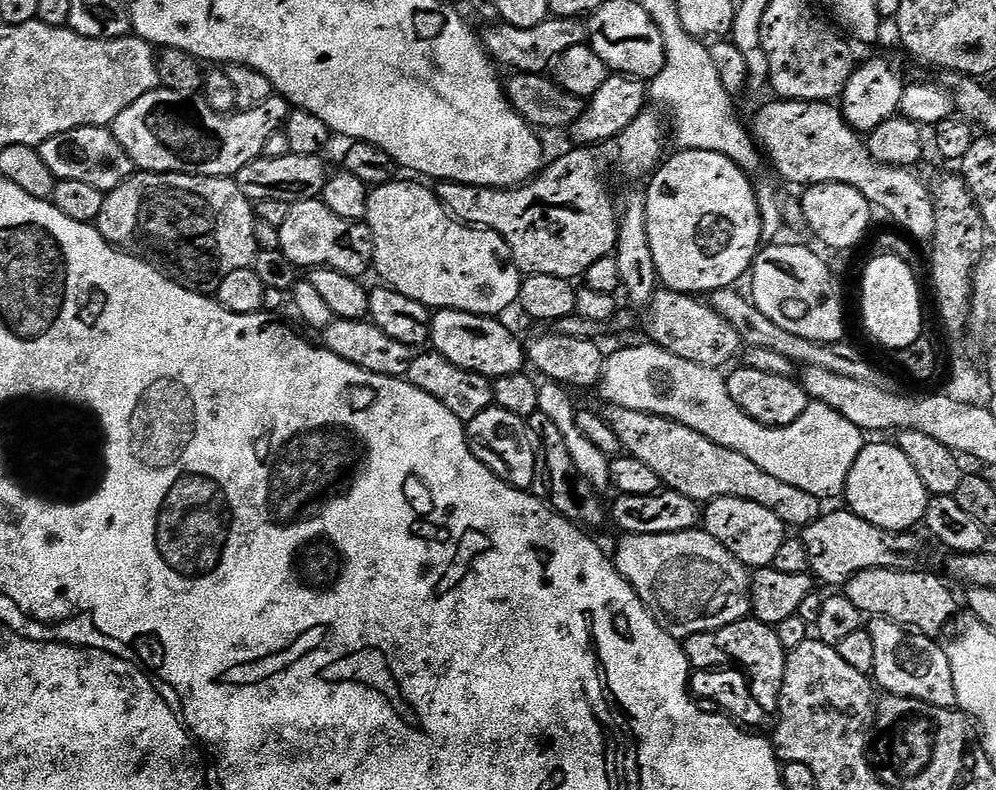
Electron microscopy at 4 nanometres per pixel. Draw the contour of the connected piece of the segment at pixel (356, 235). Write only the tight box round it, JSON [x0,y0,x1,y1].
[278,198,373,278]

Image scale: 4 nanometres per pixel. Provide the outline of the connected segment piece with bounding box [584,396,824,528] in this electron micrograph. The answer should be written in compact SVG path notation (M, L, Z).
M598 396L584 404L584 408L606 422L614 434L618 435L621 449L654 470L669 491L685 494L696 503L705 504L718 497L746 498L747 501L758 502L760 506L774 510L788 528L805 528L823 513L823 503L816 496L771 477L750 458L710 442L704 435L682 426L676 420L629 410Z

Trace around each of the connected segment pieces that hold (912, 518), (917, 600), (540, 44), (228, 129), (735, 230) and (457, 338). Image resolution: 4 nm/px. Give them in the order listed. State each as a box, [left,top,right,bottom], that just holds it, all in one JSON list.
[[843,443,930,532],[842,568,956,637],[479,16,586,74],[110,87,289,178],[643,150,762,294],[431,308,526,381]]

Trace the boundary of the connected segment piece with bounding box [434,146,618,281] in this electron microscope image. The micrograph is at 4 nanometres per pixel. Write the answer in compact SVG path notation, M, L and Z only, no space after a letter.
M576 146L571 149L565 156L560 156L556 161L549 163L540 169L535 176L526 184L521 184L519 188L479 188L473 184L455 184L449 180L437 183L434 191L440 205L448 211L448 215L454 220L459 220L461 224L475 226L478 228L488 228L492 232L497 232L499 236L506 242L506 246L512 251L512 262L520 269L524 276L533 276L534 274L554 274L554 278L562 278L563 280L575 281L577 278L583 277L584 271L590 266L594 266L594 262L598 262L598 258L606 258L613 255L616 251L616 234L618 231L618 208L612 205L612 196L608 193L608 184L604 181L604 172L600 169L600 160L595 156L593 149L588 146Z

